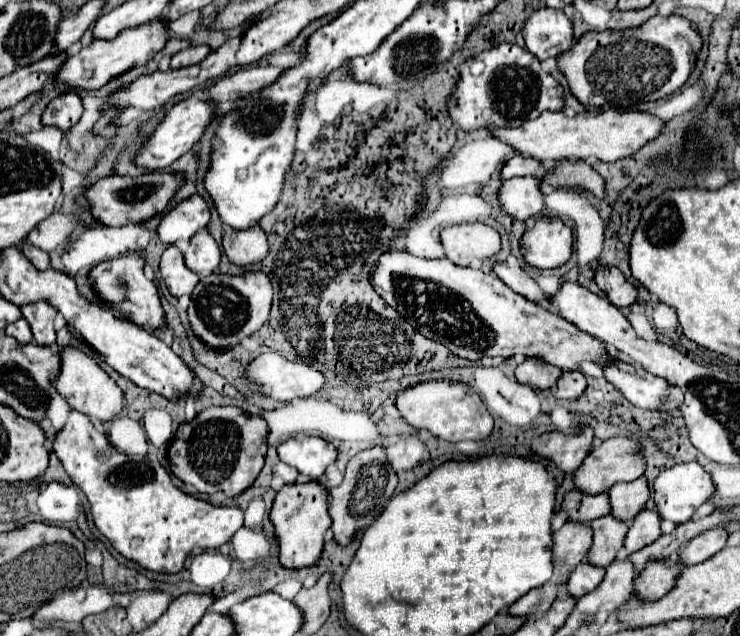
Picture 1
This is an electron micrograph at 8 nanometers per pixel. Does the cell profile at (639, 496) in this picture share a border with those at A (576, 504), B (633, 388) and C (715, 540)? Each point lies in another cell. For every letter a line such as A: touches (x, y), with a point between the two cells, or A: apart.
A: touches (608, 503)
B: apart
C: apart

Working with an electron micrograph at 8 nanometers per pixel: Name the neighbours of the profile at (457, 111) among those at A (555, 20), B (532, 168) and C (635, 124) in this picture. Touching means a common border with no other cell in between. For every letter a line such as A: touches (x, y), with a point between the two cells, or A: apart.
A: touches (531, 53)
B: apart
C: touches (526, 120)

